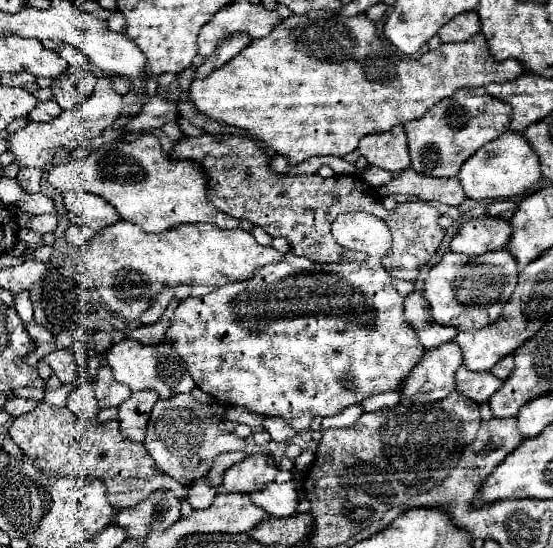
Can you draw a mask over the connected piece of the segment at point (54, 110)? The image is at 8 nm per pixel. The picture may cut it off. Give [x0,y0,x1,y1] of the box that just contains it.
[28,100,62,122]

